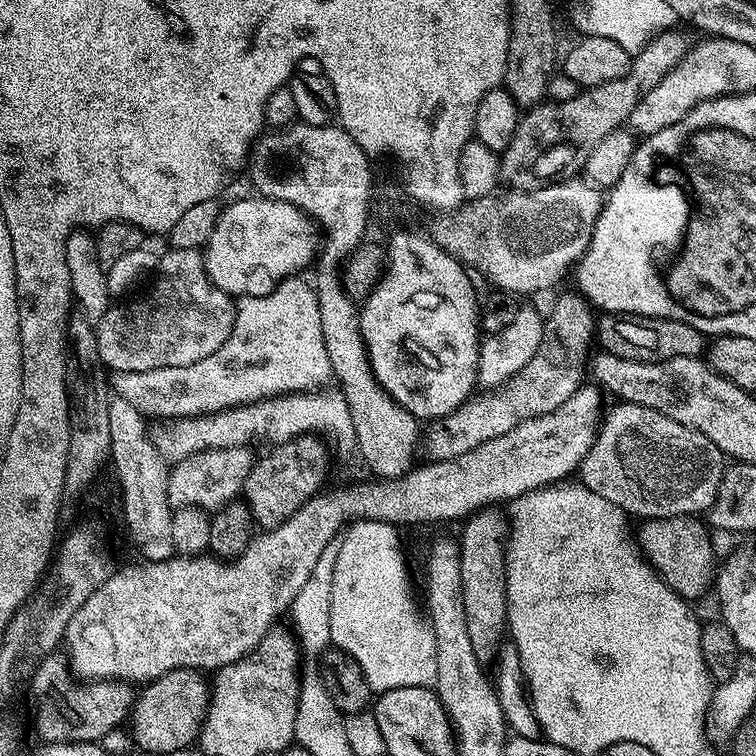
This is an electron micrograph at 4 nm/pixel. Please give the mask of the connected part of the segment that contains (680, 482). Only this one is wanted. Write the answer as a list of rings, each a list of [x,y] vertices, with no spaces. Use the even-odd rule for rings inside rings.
[[[616,402],[613,405],[609,412],[607,409],[603,413],[596,440],[580,463],[578,476],[583,484],[594,490],[594,494],[614,502],[633,517],[636,515],[657,520],[667,516],[707,513],[712,507],[726,467],[726,457],[718,450],[718,446],[714,446],[706,434],[682,426],[682,422],[674,422],[674,418],[666,418],[658,414],[658,410],[627,402]]]

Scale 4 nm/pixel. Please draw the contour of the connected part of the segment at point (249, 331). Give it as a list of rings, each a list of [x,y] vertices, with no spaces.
[[[289,278],[280,281],[275,290],[265,296],[241,296],[236,306],[236,317],[234,326],[230,330],[230,338],[210,354],[210,358],[202,358],[202,362],[194,362],[190,366],[170,366],[169,368],[159,368],[158,370],[146,370],[145,372],[112,372],[110,376],[110,388],[119,399],[130,402],[136,410],[146,418],[161,420],[183,420],[185,418],[195,418],[198,416],[211,416],[217,412],[226,412],[229,408],[238,408],[248,404],[260,404],[261,401],[271,400],[278,396],[297,394],[300,392],[310,392],[320,390],[325,387],[324,383],[333,379],[330,354],[326,352],[326,341],[322,338],[322,314],[318,311],[318,298],[316,297],[315,287],[308,284],[304,278]]]

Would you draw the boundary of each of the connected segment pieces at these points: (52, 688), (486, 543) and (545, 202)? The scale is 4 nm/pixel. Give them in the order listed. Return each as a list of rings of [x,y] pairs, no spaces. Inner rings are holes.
[[[60,654],[45,656],[35,665],[34,671],[32,692],[36,695],[36,728],[41,741],[100,742],[107,732],[129,719],[134,692],[127,683],[110,680],[77,683],[65,657]],[[56,704],[64,708],[65,716],[56,717]]]
[[[485,506],[477,512],[473,512],[471,516],[463,521],[464,529],[458,535],[458,543],[460,546],[460,565],[462,566],[462,606],[466,606],[466,630],[470,633],[470,643],[474,646],[474,655],[477,656],[478,662],[482,665],[491,665],[492,660],[497,659],[500,645],[506,636],[506,629],[508,626],[508,599],[506,598],[506,574],[504,573],[504,550],[508,543],[508,534],[510,531],[510,520],[507,515],[504,516],[499,512],[499,507]]]
[[[561,178],[538,190],[502,192],[483,196],[480,200],[468,200],[447,213],[443,217],[444,224],[438,225],[434,231],[435,242],[469,269],[477,268],[499,291],[544,292],[554,287],[567,272],[569,275],[588,249],[602,207],[601,189],[584,178]]]

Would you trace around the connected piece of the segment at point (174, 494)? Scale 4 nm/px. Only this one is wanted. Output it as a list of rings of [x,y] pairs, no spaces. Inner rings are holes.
[[[251,447],[207,448],[185,460],[175,461],[168,474],[168,501],[178,508],[200,508],[212,514],[235,501],[243,493],[244,483],[254,463]]]

